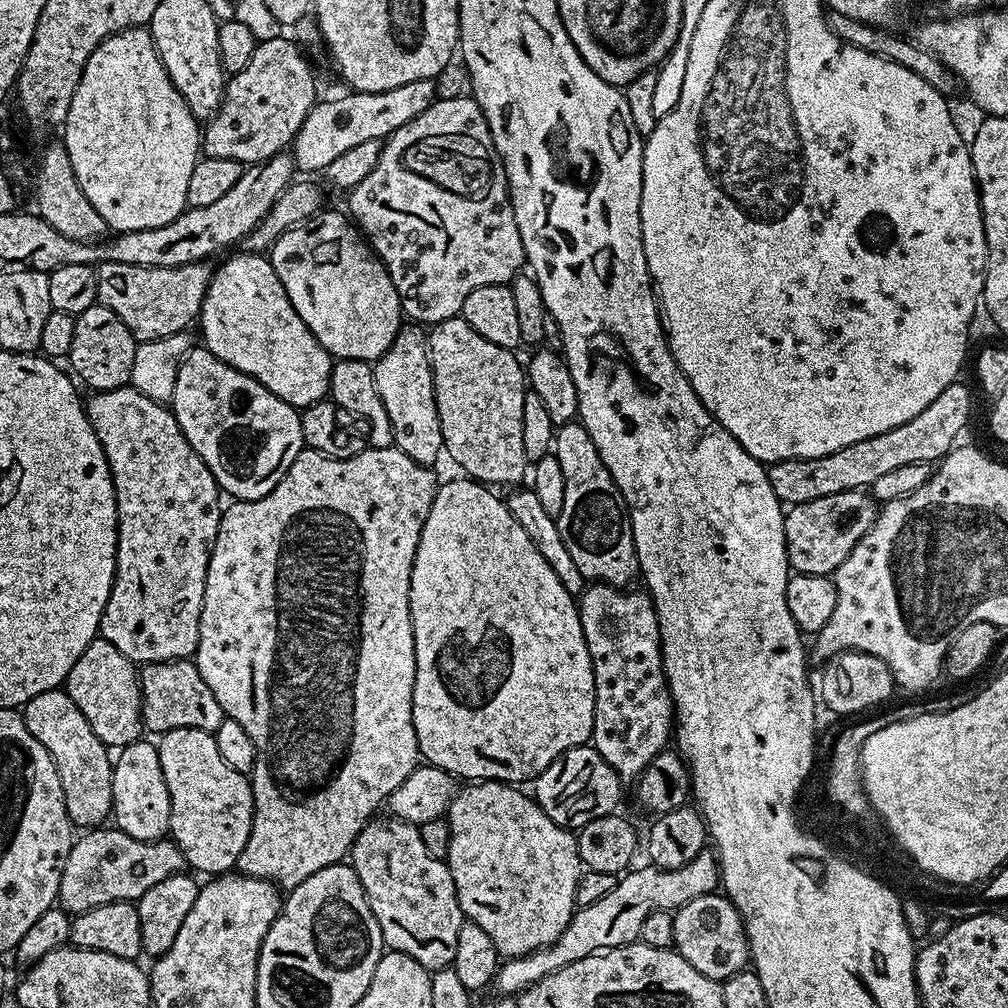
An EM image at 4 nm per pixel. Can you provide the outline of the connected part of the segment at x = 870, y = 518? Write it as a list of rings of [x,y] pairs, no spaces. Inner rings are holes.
[[[864,490],[830,494],[826,498],[814,498],[810,502],[791,505],[784,513],[784,537],[791,571],[815,576],[835,573],[836,568],[846,562],[850,550],[854,550],[854,546],[858,546],[862,537],[872,529],[877,511],[878,502]]]

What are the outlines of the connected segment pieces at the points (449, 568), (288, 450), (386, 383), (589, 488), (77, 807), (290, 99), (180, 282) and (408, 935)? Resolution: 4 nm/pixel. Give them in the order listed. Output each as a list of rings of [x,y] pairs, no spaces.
[[[471,478],[460,479],[464,480],[448,480],[445,484],[443,481],[437,487],[434,506],[430,506],[426,526],[422,526],[422,538],[418,542],[410,574],[410,618],[416,651],[416,677],[412,695],[414,730],[421,757],[435,768],[450,773],[454,778],[460,779],[461,776],[464,782],[499,780],[516,786],[521,783],[519,780],[535,781],[536,777],[542,774],[542,770],[546,770],[546,766],[550,766],[550,762],[554,762],[566,750],[591,741],[596,705],[592,659],[586,646],[586,638],[582,634],[577,601],[566,590],[566,586],[558,582],[558,574],[550,570],[550,562],[542,558],[530,534],[526,534],[526,530],[518,526],[507,503],[501,497],[499,500],[489,485]]]
[[[192,346],[184,356],[177,370],[170,407],[176,415],[178,426],[182,426],[182,434],[186,434],[186,442],[190,442],[198,458],[206,462],[221,493],[228,495],[229,492],[233,501],[257,500],[270,494],[270,490],[274,490],[274,486],[282,482],[286,470],[290,470],[290,465],[294,463],[294,458],[298,458],[298,454],[306,447],[302,438],[300,412],[297,409],[282,402],[254,378],[222,362],[203,346]]]
[[[415,322],[405,323],[392,345],[375,361],[372,373],[382,406],[386,406],[386,414],[390,414],[393,445],[410,454],[414,462],[435,465],[435,460],[444,452],[444,439],[438,418],[432,360],[428,357],[425,329]]]
[[[579,422],[559,425],[554,437],[554,455],[558,458],[558,466],[562,466],[562,478],[566,478],[566,502],[562,502],[562,514],[556,517],[556,525],[562,534],[562,542],[566,542],[566,550],[570,550],[570,558],[574,558],[574,566],[584,575],[585,581],[599,582],[613,586],[631,585],[628,583],[634,578],[637,579],[640,571],[640,563],[636,557],[636,547],[634,546],[634,538],[632,537],[632,520],[628,517],[628,503],[624,501],[624,496],[618,490],[618,486],[610,474],[610,470],[606,470],[606,466],[594,446],[594,438],[590,438],[590,434],[584,429],[584,425]]]
[[[51,688],[22,706],[22,715],[26,730],[46,746],[58,770],[62,782],[66,810],[73,825],[80,830],[91,830],[103,825],[109,819],[112,810],[112,766],[113,757],[104,743],[90,730],[86,714],[74,706],[67,691]]]
[[[283,35],[259,41],[254,58],[240,72],[231,73],[220,109],[203,125],[203,155],[234,158],[247,166],[283,153],[293,143],[317,100],[316,76],[299,46]]]
[[[199,260],[190,262],[186,266],[174,266],[173,268],[151,268],[150,266],[138,266],[137,264],[123,264],[122,262],[103,262],[96,268],[96,281],[98,282],[97,301],[104,307],[114,310],[118,318],[132,331],[137,341],[166,338],[176,332],[183,332],[188,328],[187,324],[199,317],[202,310],[202,302],[206,290],[212,281],[214,271],[211,263]]]
[[[376,818],[365,824],[364,829],[358,833],[352,843],[350,863],[362,882],[362,890],[370,902],[370,910],[378,918],[385,945],[393,952],[410,954],[410,958],[414,958],[414,962],[418,962],[423,968],[450,968],[454,962],[454,950],[458,950],[458,930],[462,930],[466,917],[456,897],[454,878],[447,863],[427,853],[417,825],[395,818],[380,819]]]

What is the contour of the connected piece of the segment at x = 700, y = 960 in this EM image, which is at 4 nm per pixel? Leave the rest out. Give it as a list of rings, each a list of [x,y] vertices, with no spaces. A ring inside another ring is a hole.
[[[724,894],[694,898],[674,912],[674,948],[694,970],[706,974],[706,978],[723,982],[750,964],[748,935],[740,911]]]

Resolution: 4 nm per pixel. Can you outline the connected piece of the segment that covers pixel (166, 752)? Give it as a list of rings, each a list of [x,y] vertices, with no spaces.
[[[177,730],[163,733],[159,741],[162,774],[166,778],[166,790],[170,790],[171,839],[180,848],[185,865],[189,869],[208,874],[224,874],[236,868],[236,859],[242,854],[244,844],[250,838],[252,825],[252,790],[246,786],[245,773],[236,772],[226,758],[218,754],[218,742],[213,733],[195,730]]]

